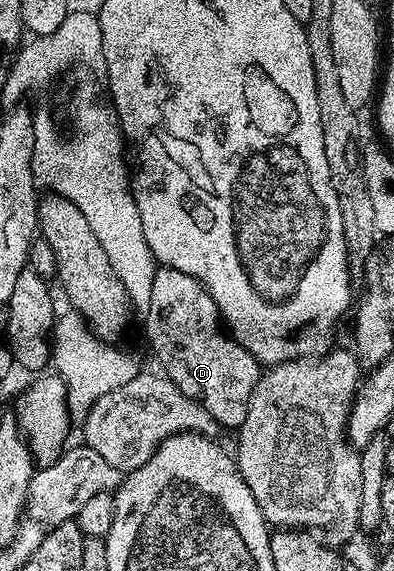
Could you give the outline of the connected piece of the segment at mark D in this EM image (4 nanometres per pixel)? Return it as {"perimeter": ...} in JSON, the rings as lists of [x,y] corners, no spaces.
{"perimeter":[[[166,267],[156,268],[153,275],[153,292],[149,295],[149,311],[145,315],[147,321],[147,341],[151,344],[151,349],[155,352],[155,357],[159,360],[158,368],[165,376],[189,399],[198,401],[209,415],[224,430],[238,430],[240,425],[245,423],[245,415],[249,411],[249,395],[253,395],[253,387],[257,387],[261,376],[261,366],[259,360],[245,347],[241,347],[225,332],[221,324],[219,308],[217,303],[205,291],[205,287],[191,275],[185,275],[185,271],[177,271]]]}

